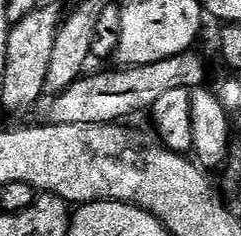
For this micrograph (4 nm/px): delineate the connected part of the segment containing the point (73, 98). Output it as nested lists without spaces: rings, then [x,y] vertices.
[[[198,52],[180,56],[168,56],[168,60],[156,60],[156,64],[113,68],[107,74],[94,74],[77,78],[63,94],[51,97],[50,111],[45,121],[52,126],[60,124],[111,124],[121,123],[141,110],[153,111],[156,100],[176,88],[192,91],[207,85],[206,66]]]

